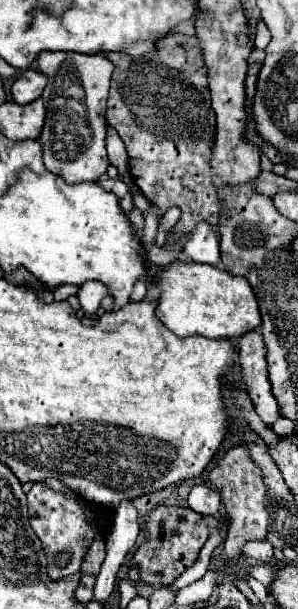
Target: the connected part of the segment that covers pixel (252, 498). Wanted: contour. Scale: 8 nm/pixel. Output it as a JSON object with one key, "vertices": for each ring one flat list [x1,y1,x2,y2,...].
{"vertices":[[245,446,231,448,209,472,207,478,217,492,223,498,223,506,229,518,229,530,223,542,225,558,241,556,241,548,247,540,267,540,267,524,269,524,269,512,267,512,267,486,261,482,261,470,251,460]]}

